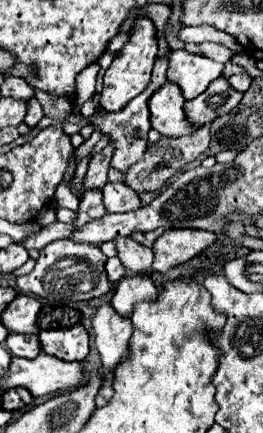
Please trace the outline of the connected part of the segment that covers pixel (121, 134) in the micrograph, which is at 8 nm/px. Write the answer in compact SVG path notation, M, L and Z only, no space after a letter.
M168 50L164 56L160 56L154 64L152 70L152 80L148 84L148 88L142 92L142 96L136 96L134 100L130 100L120 112L112 112L112 114L94 114L88 122L94 124L96 128L100 128L104 134L108 134L114 142L114 156L112 156L112 168L116 168L120 174L126 174L134 164L138 164L144 158L144 150L148 144L148 132L150 132L150 110L148 110L148 98L152 96L152 92L156 92L156 88L160 88L160 84L164 84L166 80L166 70L168 70L168 60L170 60L172 50Z

